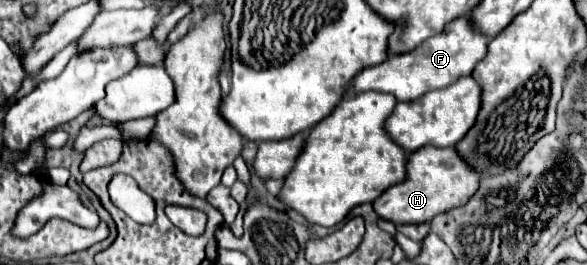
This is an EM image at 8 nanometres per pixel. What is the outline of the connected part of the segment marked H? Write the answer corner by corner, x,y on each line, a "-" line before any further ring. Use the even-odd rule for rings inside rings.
424,146
408,156
406,180
390,186
376,202
374,210
380,218
386,218
394,224
422,224
430,222
436,214
444,214
464,202
480,188
480,174
468,170
456,148
436,148

